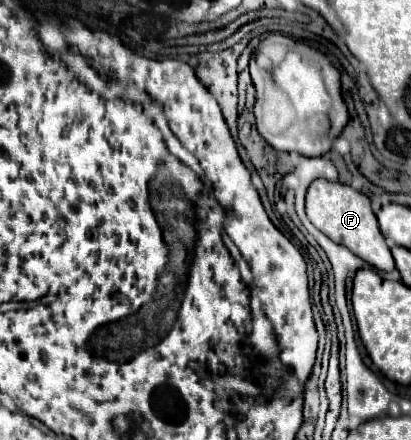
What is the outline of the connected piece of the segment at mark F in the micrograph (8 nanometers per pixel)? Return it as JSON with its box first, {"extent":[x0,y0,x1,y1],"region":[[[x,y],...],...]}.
{"extent":[307,178,395,272],"region":[[[319,178],[311,182],[307,190],[307,218],[333,242],[347,246],[353,254],[363,258],[367,264],[371,264],[377,270],[391,272],[395,268],[393,256],[385,244],[385,238],[379,230],[377,218],[369,206],[369,198],[357,190],[353,190],[347,184],[341,182],[329,182],[325,178]]]}

